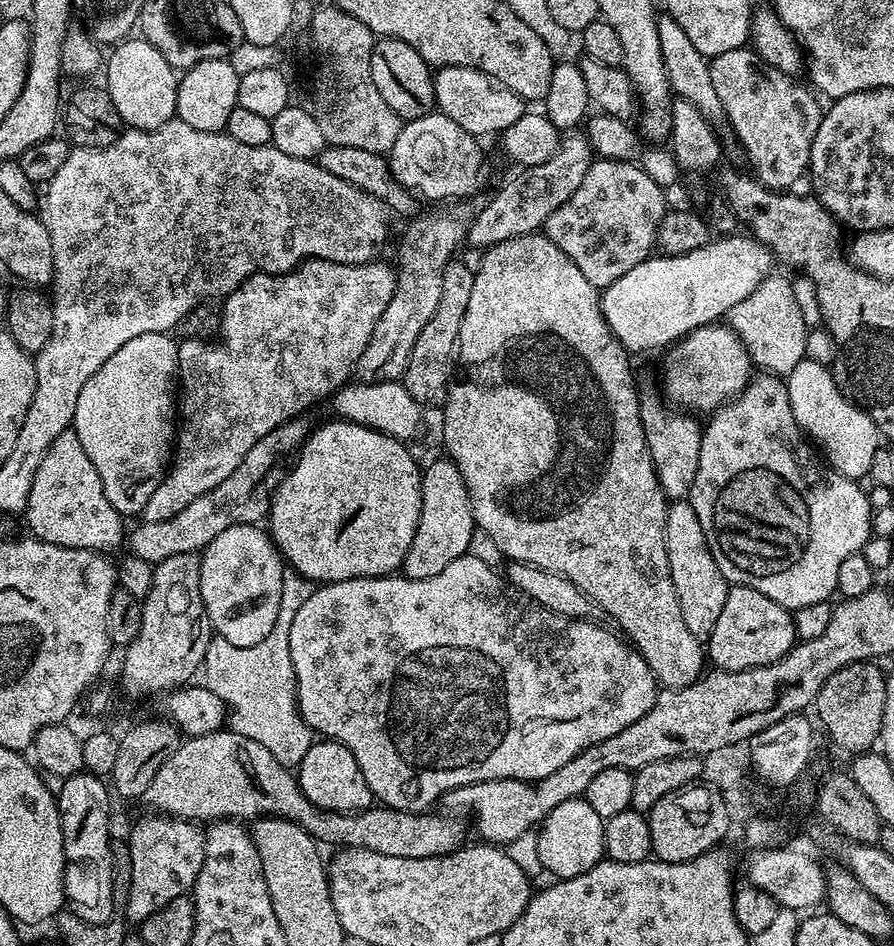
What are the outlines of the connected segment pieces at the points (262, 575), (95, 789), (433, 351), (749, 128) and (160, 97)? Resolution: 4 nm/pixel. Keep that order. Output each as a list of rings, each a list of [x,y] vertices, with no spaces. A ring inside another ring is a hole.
[[[243,524],[222,530],[200,556],[200,593],[215,635],[226,638],[234,646],[262,642],[274,627],[274,618],[278,618],[285,571],[280,551],[263,527]]]
[[[87,770],[76,772],[58,788],[56,805],[64,839],[64,899],[67,911],[87,923],[104,924],[114,910],[111,890],[110,832],[112,804],[108,801],[110,788],[99,776]]]
[[[453,258],[442,270],[442,298],[438,298],[438,310],[434,310],[434,318],[422,326],[422,334],[418,334],[418,342],[414,342],[414,350],[410,350],[410,362],[402,377],[404,389],[422,406],[428,404],[443,405],[448,398],[449,377],[444,377],[444,363],[455,353],[460,339],[462,318],[466,314],[466,302],[470,302],[470,290],[474,286],[476,274],[466,270],[460,258]]]
[[[748,46],[738,50],[726,50],[726,54],[711,57],[709,70],[715,93],[718,94],[725,111],[726,124],[736,131],[736,136],[740,139],[740,144],[744,147],[749,162],[752,163],[751,171],[756,179],[768,188],[791,189],[793,187],[791,184],[803,172],[805,175],[809,171],[808,159],[812,143],[817,134],[821,132],[822,104],[820,108],[819,102],[821,101],[814,95],[813,89],[795,84],[797,81],[793,77],[787,76],[782,70],[761,60],[760,55]]]
[[[125,38],[121,40],[109,51],[112,52],[109,56],[107,53],[106,72],[108,68],[108,84],[106,83],[106,91],[110,94],[121,121],[129,129],[158,130],[158,126],[170,122],[175,117],[178,72],[177,69],[170,66],[170,62],[166,62],[166,58],[162,58],[162,54],[158,54],[158,50],[154,46],[150,46],[148,40],[143,38],[132,39]]]

